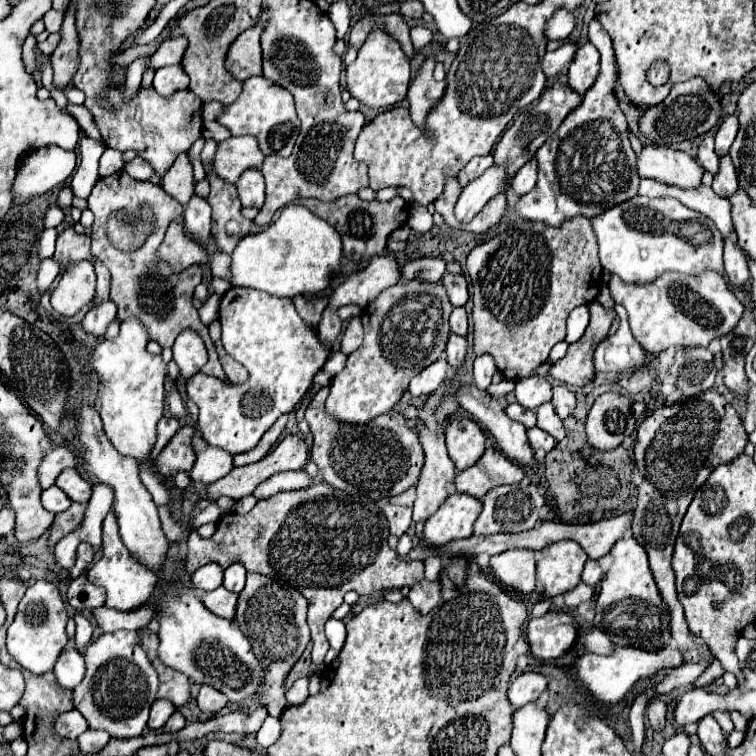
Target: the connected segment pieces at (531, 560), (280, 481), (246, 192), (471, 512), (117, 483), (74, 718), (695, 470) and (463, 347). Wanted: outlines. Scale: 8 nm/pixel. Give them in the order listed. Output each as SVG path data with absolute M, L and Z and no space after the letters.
M511 549L491 557L491 569L495 577L521 593L535 589L535 553L527 549Z
M285 471L285 473L275 473L273 477L269 477L267 481L263 481L261 485L257 485L257 489L253 491L255 499L267 499L273 497L281 491L295 491L295 489L303 489L305 485L313 485L319 479L311 479L305 471Z
M247 169L241 179L235 183L237 195L243 207L261 207L265 201L265 181L259 169Z
M455 493L443 501L443 505L425 521L423 543L429 547L441 547L453 539L465 539L473 533L473 523L481 513L481 501Z
M83 405L77 411L77 437L81 441L81 453L79 461L85 471L85 475L95 481L95 483L105 483L113 489L113 513L117 515L117 525L119 525L119 535L125 543L125 547L145 565L147 569L159 571L165 561L165 553L169 549L169 543L165 539L165 533L161 529L161 521L157 515L157 507L153 503L151 493L145 489L145 485L139 479L139 463L133 457L121 455L113 443L107 439L103 431L101 417L93 405Z
M75 709L61 713L55 721L55 731L67 739L77 739L85 729L87 729L85 717L81 717L81 713L77 713Z
M705 391L697 397L687 399L685 403L675 403L669 407L657 409L649 415L637 429L635 441L635 463L637 471L643 477L637 495L639 511L635 515L635 539L645 547L649 555L649 567L653 571L655 583L663 601L669 607L669 631L671 637L681 643L681 649L689 653L685 661L691 663L713 663L713 653L705 641L693 635L683 617L683 605L677 599L675 575L671 567L673 547L679 533L681 519L695 495L695 491L707 481L713 467L727 463L737 457L747 445L747 433L743 429L737 409L717 391Z
M451 333L445 353L447 353L447 363L453 369L459 371L463 367L463 363L465 363L465 355L467 355L467 339L465 337L457 337L455 333Z

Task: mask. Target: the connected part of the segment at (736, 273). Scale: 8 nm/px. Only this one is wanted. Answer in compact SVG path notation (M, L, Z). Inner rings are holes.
M731 233L729 237L723 239L723 263L725 263L725 273L729 277L729 281L737 287L743 287L747 277L749 277L749 269L747 269L747 257L745 253L737 247L737 235Z

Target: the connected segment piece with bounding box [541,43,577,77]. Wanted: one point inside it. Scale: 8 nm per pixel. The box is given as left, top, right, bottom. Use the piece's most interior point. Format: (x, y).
(552, 63)

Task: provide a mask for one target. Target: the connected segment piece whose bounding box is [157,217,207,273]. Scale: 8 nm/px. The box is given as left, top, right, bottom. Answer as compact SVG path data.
M181 217L177 221L173 221L173 225L169 225L165 239L159 245L157 257L161 261L165 261L169 267L173 267L173 271L177 271L177 273L181 273L183 269L187 269L193 263L199 263L199 265L207 263L207 253L201 251L201 247L197 243L193 243L191 239L185 239Z

